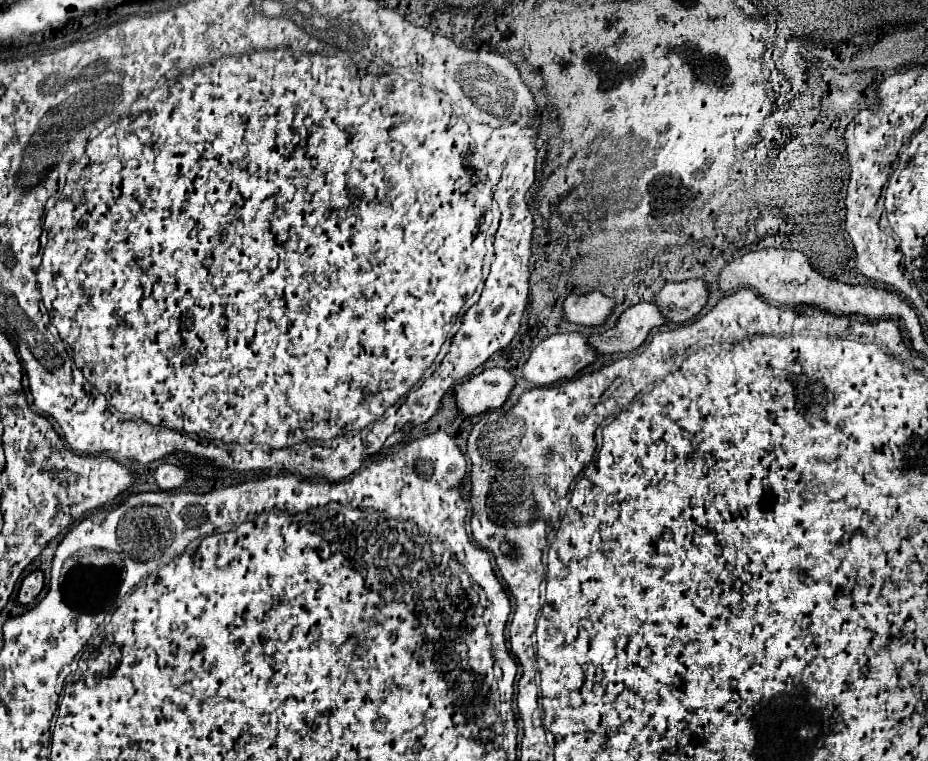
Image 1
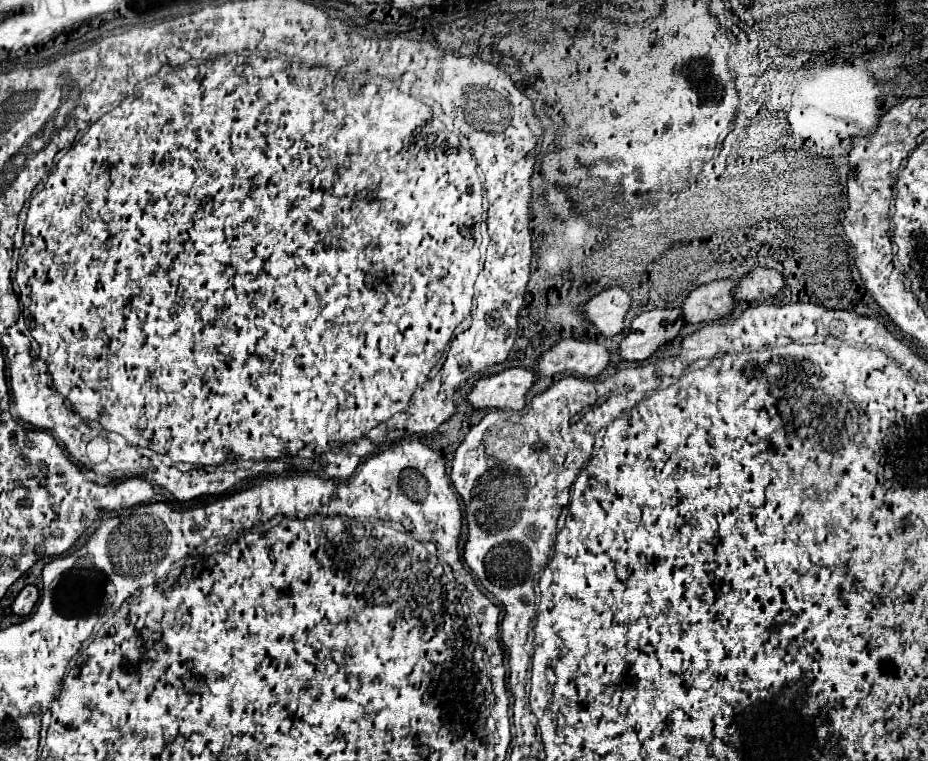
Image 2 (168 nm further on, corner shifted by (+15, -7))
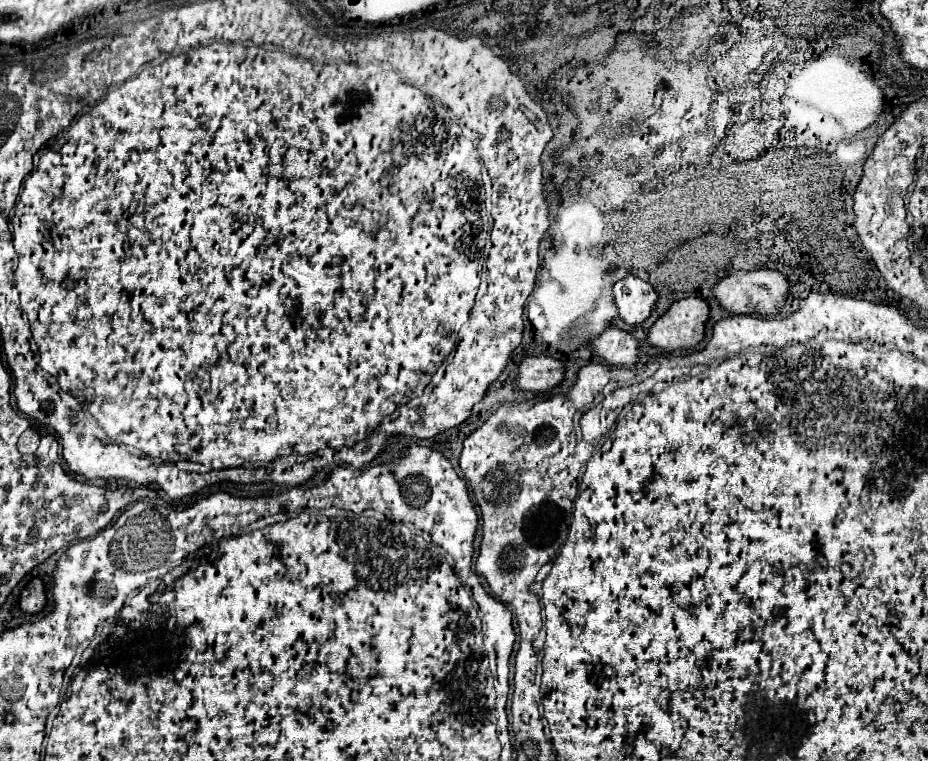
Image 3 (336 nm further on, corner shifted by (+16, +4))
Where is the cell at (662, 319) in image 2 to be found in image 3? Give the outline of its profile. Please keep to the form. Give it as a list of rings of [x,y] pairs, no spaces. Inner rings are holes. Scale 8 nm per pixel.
[[[688,297],[672,303],[666,315],[662,315],[652,329],[648,331],[648,341],[660,349],[692,349],[696,347],[706,333],[706,321],[710,319],[710,305],[700,297]]]

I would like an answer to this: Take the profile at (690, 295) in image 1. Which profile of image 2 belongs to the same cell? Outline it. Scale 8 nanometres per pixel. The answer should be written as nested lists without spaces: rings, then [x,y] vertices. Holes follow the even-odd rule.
[[[715,280],[711,284],[697,286],[693,292],[685,296],[681,304],[683,320],[709,322],[733,312],[733,296],[731,296],[733,286],[735,286],[733,280]]]

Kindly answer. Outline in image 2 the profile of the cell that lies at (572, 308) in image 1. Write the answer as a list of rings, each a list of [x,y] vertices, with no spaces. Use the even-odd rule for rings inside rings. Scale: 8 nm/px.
[[[609,288],[589,298],[579,312],[603,336],[615,336],[623,330],[623,316],[629,308],[629,302],[629,296],[621,288]]]

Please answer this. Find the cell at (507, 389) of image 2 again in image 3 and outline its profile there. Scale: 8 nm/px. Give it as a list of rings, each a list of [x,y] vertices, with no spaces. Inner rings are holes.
[[[526,357],[518,367],[516,387],[524,391],[550,391],[566,377],[564,363],[554,357]]]

